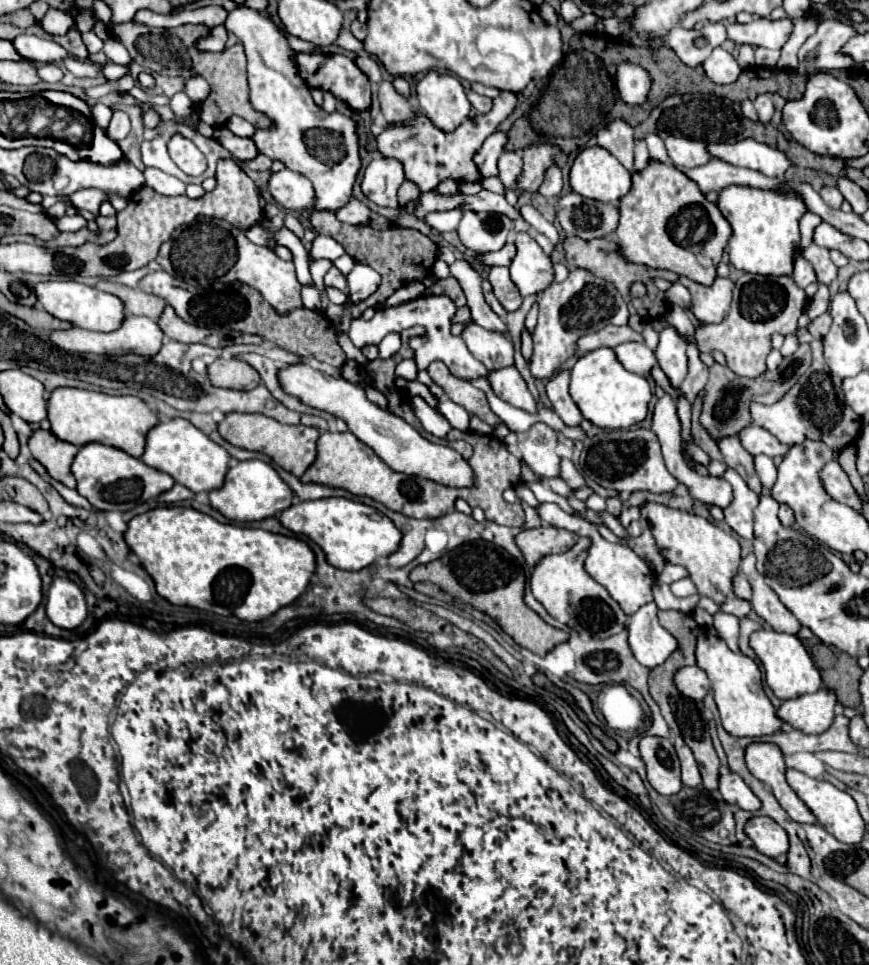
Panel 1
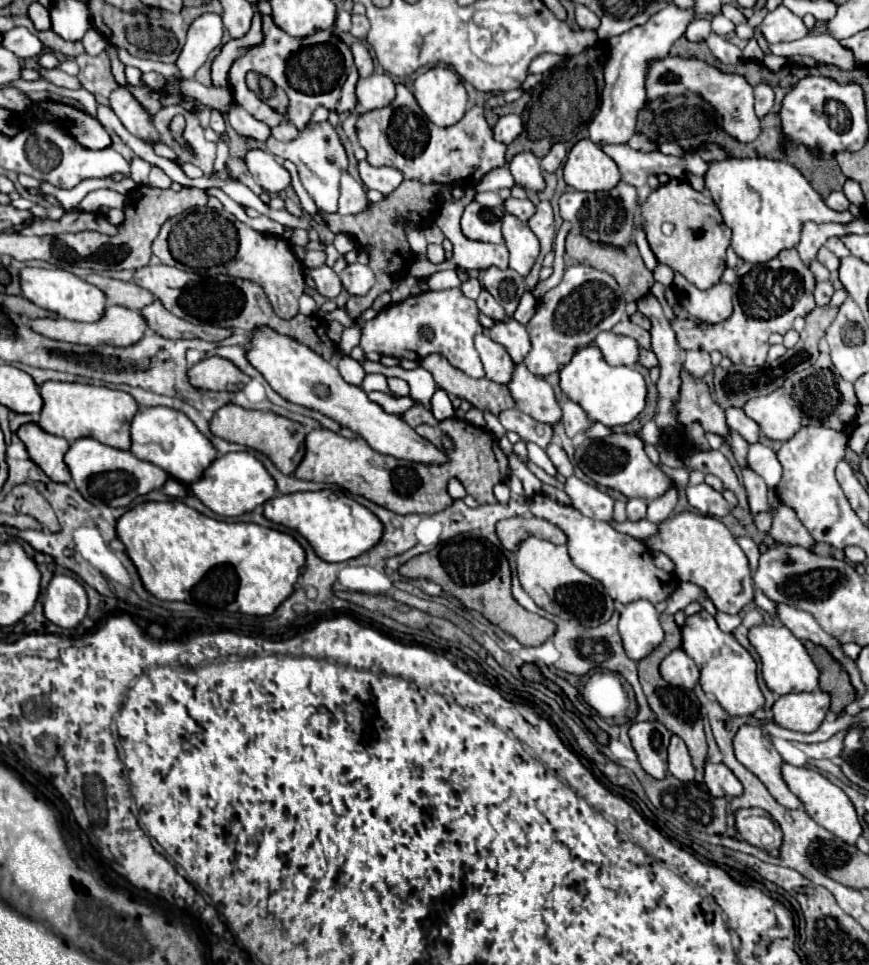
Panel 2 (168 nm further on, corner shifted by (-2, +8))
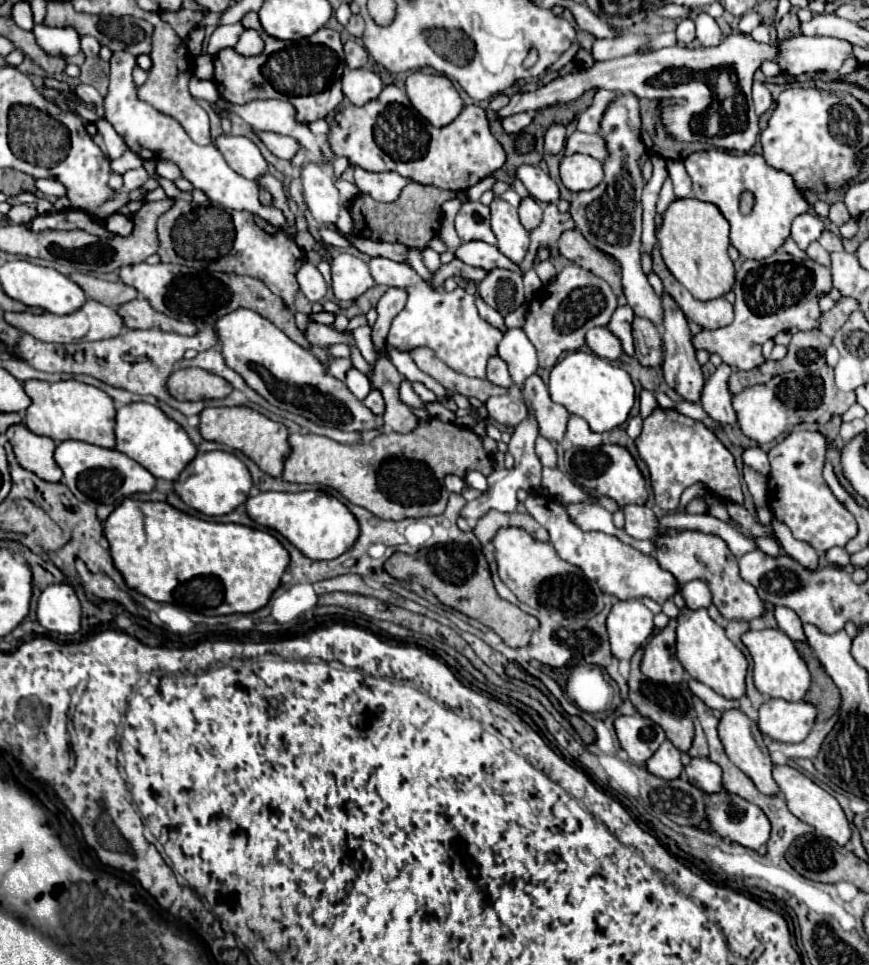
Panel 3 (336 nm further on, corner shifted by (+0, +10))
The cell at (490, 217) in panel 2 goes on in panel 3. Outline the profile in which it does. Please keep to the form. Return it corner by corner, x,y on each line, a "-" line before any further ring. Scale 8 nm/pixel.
482,202
462,204
456,216
456,232
462,242
482,240
488,244
496,244
496,236
490,228
490,206

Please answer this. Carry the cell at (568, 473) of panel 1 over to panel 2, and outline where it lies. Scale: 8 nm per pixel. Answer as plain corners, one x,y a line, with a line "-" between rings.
548,444
546,454
548,454
548,458
552,460
552,464
554,464
554,468
556,468
558,474
562,474
562,476
572,476
572,464
570,464
566,452
562,450
562,446
558,446
558,444

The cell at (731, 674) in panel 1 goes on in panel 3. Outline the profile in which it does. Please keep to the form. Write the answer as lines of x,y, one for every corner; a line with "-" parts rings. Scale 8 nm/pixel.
682,608
676,628
676,658
682,662
690,678
710,686
720,696
728,700
738,700
746,696
746,656
728,640
724,628
708,616
706,608
694,612
690,608

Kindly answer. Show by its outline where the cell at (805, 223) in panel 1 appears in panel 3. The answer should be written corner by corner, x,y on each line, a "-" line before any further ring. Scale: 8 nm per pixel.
784,250
774,252
772,256
764,260
746,260
740,270
736,272
736,282
734,282
734,292
736,292
736,302
734,302
734,322
730,326
718,328
718,330
700,330
696,336
692,336
692,344
696,350
706,350
706,352
716,352
722,362
726,362
730,368
736,370
752,370
764,362
762,356
762,344
770,338
774,338
782,330
798,328
798,330
812,330
818,326
818,298
822,294
828,294
832,288
832,278
830,278
830,268
820,266
812,260
798,260
792,254
786,254

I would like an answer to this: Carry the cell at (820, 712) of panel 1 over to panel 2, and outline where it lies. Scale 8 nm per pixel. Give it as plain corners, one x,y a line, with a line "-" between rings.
800,692
780,696
772,706
772,720
780,728
796,732
814,732
826,718
830,696
826,692

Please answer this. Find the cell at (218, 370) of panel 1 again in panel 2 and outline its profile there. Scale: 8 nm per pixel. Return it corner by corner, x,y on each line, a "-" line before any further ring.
218,356
200,360
188,370
188,376
194,388
212,390
212,392
220,392
220,390
238,392
250,382
250,378
242,374
230,360

